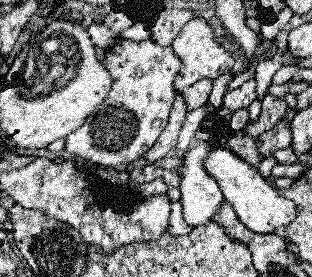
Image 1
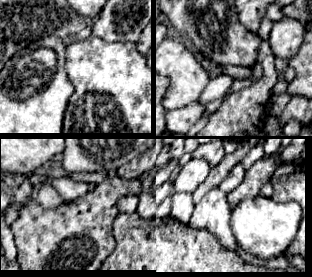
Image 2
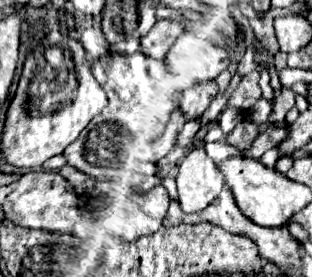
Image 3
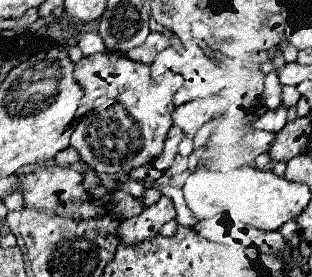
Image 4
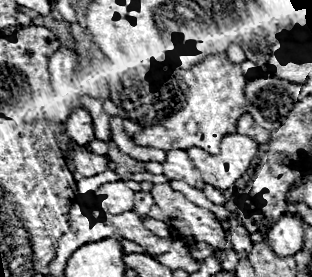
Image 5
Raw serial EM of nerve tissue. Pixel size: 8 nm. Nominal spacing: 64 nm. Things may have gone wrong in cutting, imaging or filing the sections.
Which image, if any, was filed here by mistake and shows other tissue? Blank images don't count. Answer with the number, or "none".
none

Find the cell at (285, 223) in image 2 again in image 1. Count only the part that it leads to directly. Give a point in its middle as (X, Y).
(260, 207)

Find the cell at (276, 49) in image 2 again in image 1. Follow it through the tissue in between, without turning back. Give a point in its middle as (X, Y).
(307, 41)

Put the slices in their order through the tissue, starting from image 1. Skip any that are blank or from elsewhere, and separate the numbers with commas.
1, 3, 4, 5, 2

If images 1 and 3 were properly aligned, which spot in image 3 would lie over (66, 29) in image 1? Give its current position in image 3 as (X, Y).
(65, 33)

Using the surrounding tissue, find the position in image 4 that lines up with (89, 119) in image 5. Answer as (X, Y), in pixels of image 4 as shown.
(124, 200)

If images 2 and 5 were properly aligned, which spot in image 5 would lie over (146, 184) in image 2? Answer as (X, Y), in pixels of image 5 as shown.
(98, 145)

